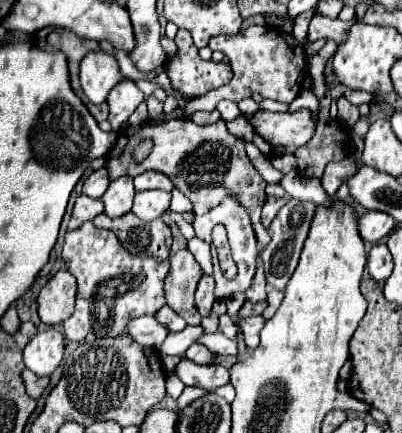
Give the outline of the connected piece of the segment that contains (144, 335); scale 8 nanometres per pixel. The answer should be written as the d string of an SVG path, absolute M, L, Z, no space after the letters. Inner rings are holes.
M140 317L140 319L134 319L130 325L128 325L128 333L138 339L140 345L144 347L154 347L154 349L160 349L160 345L164 343L168 331L166 327L162 327L162 323L158 323L158 319L154 317Z

